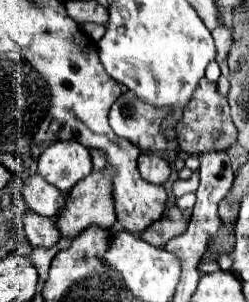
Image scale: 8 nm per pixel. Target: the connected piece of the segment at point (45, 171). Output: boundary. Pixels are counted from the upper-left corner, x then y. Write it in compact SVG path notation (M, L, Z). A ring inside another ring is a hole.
M53 142L41 152L37 164L39 174L65 194L93 168L89 150L79 142Z

